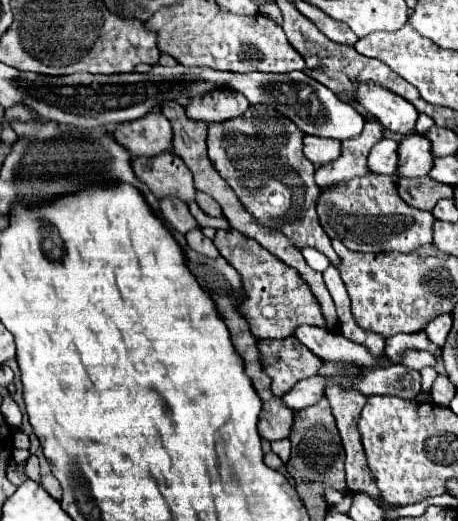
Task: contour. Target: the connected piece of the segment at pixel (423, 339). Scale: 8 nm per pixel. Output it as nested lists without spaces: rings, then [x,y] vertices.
[[[419,331],[419,333],[399,333],[395,337],[389,337],[385,355],[391,359],[391,363],[397,363],[403,359],[405,351],[411,351],[411,349],[427,349],[431,353],[437,351],[433,343],[427,343],[427,335]]]

